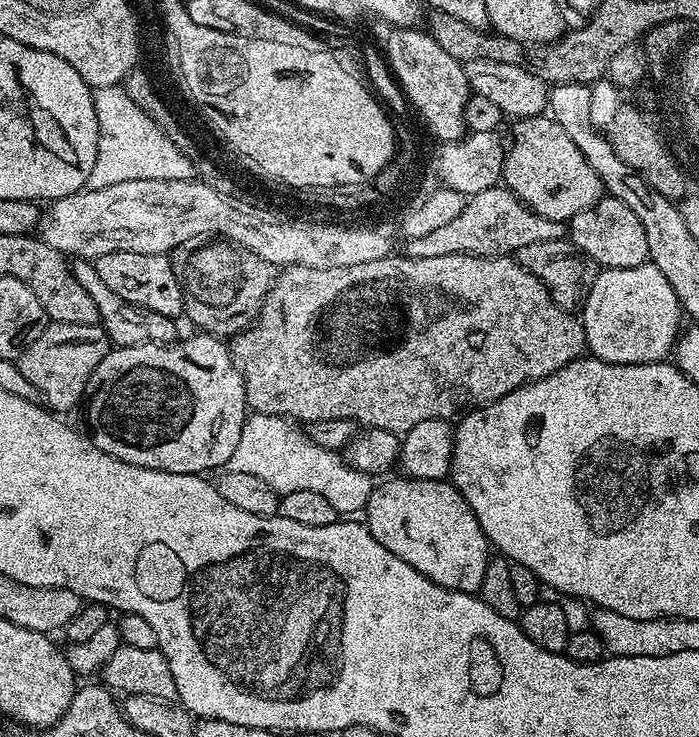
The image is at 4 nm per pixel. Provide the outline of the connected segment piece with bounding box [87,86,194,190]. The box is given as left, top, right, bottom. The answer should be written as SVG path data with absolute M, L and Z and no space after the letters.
M113 86L111 88L98 88L93 91L92 101L94 102L94 114L98 118L98 154L94 162L94 170L90 170L90 178L87 182L88 188L94 190L102 190L102 186L114 186L114 182L130 182L131 180L191 180L194 176L194 164L189 157L182 154L182 150L178 150L178 146L174 146L174 142L170 142L170 138L166 138L166 134L162 134L162 130L158 130L158 126L146 115L142 110L138 110L138 106L134 106L134 102L130 102L130 98L125 94L123 87Z

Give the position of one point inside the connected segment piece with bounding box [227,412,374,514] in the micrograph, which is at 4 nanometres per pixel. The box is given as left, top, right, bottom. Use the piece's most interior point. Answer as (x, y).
(271, 448)

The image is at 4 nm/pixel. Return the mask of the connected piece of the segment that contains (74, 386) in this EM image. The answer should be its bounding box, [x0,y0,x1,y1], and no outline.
[18,323,110,414]

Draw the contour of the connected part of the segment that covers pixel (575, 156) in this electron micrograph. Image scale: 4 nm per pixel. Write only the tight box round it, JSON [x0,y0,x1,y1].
[502,115,605,222]

